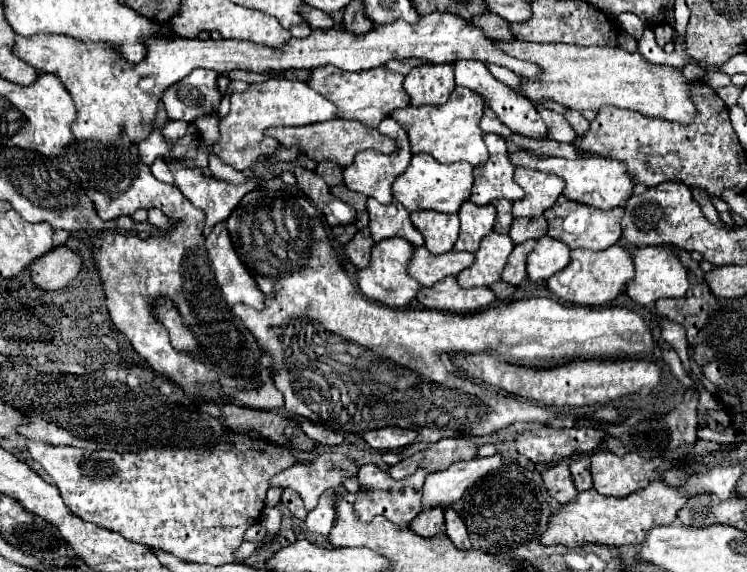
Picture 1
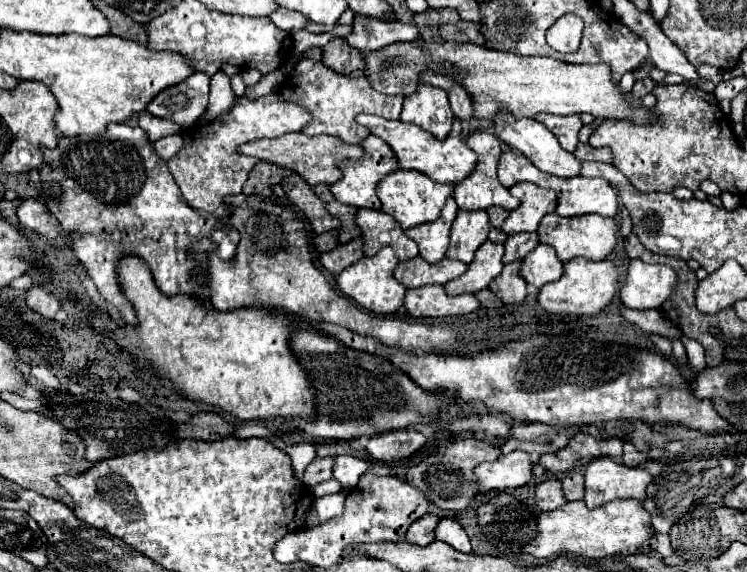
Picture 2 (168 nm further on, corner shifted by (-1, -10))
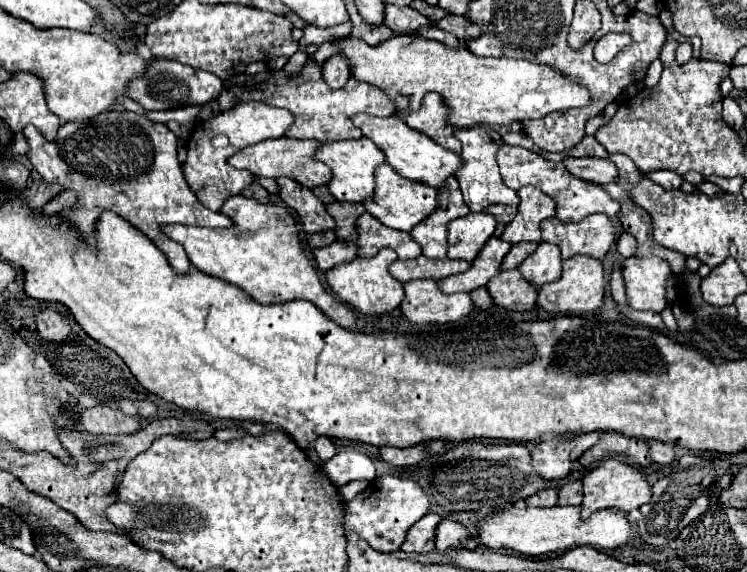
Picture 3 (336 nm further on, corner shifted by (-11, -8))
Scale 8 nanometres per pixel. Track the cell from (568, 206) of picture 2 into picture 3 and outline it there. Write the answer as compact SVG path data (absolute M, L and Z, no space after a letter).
M504 144L500 148L500 152L498 152L498 166L500 166L500 174L504 178L504 184L508 188L518 190L522 186L532 184L532 186L538 186L540 190L544 190L548 196L552 196L556 200L556 204L558 204L556 216L562 222L580 222L586 216L596 214L596 212L602 212L602 214L614 218L620 212L620 202L610 198L610 194L606 192L606 186L596 184L596 182L580 180L580 178L568 174L562 164L546 160L546 158L538 156L536 152L532 152L532 150Z

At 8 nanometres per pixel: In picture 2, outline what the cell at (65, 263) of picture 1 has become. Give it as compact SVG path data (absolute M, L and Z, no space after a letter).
M44 286L30 288L26 294L26 304L28 304L28 308L32 308L34 312L38 312L40 316L44 316L48 320L52 320L60 308L60 302L52 294L48 294Z

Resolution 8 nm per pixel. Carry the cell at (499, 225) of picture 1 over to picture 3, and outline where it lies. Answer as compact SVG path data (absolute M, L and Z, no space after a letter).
M496 204L496 206L488 206L486 212L492 214L492 216L496 218L496 222L498 222L498 226L496 226L496 236L500 238L502 232L504 232L504 226L506 226L508 222L512 222L512 218L516 216L518 210L516 210L514 206L502 206L502 204Z

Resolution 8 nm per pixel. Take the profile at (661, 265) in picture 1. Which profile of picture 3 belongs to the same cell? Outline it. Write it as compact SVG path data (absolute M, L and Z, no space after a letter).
M628 258L622 270L628 304L634 310L662 312L668 304L666 286L670 272L670 264L662 258Z

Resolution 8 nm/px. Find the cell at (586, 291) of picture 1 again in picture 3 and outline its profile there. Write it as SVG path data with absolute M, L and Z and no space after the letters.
M574 256L564 260L562 278L558 282L544 284L538 290L538 306L552 314L572 314L582 316L598 310L604 300L604 268L602 262L592 256Z

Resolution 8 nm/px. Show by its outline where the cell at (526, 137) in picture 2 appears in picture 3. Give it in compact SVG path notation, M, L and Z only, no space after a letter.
M564 158L562 164L572 172L572 176L578 176L588 182L598 182L598 184L608 184L618 176L616 166L610 160L602 158Z

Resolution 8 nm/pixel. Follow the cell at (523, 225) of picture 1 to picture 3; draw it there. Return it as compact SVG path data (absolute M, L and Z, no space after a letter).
M520 242L520 244L512 246L512 250L506 254L506 258L504 258L504 262L502 262L502 270L518 268L536 248L538 248L536 242Z

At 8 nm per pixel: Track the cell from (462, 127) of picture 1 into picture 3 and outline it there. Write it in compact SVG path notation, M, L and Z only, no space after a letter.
M356 114L352 122L364 132L366 138L370 138L386 154L386 162L400 176L408 180L420 180L424 184L440 188L440 184L444 184L444 180L454 176L454 172L464 164L460 154L448 152L446 148L440 148L440 144L436 144L430 136L424 136L424 132L416 132L414 128L408 128L400 116L378 118L370 114Z

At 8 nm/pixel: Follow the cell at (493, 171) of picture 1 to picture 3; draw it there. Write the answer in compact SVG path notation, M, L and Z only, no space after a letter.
M474 126L474 128L464 128L464 130L456 130L454 134L460 142L462 142L462 158L464 158L464 166L456 172L456 178L460 182L460 190L464 194L464 202L468 204L468 208L472 212L482 212L484 208L492 206L492 204L508 204L508 206L518 206L520 198L518 194L502 184L502 176L498 170L498 162L496 162L496 152L504 146L502 136L486 126Z

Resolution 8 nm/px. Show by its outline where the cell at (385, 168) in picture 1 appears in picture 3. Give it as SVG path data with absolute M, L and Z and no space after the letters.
M360 138L360 140L342 140L342 142L324 144L316 152L316 158L324 160L324 164L328 164L332 168L334 176L328 182L328 190L332 192L332 196L336 200L364 202L374 196L374 170L380 164L384 164L384 152L380 152L380 148L376 148L376 144L372 144L372 140Z

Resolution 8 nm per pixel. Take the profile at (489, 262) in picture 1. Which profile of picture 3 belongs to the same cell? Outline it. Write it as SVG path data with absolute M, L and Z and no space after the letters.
M490 238L486 246L480 250L476 260L472 262L472 268L462 274L448 276L446 280L440 282L440 290L444 294L456 294L456 292L472 292L480 286L486 286L490 278L494 278L500 272L500 264L512 244L500 240L500 238Z

